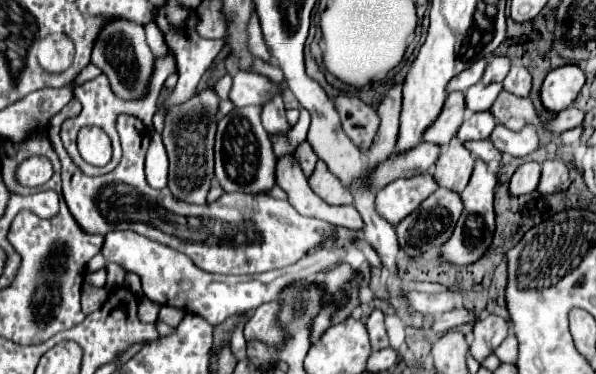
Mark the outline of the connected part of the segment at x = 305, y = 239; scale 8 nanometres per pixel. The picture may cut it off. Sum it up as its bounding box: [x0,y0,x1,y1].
[48,99,360,275]

